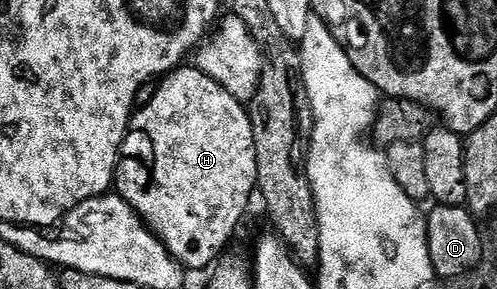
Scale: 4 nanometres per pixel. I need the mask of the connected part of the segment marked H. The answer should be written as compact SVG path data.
M183 65L170 72L158 84L156 96L147 105L138 108L132 114L130 128L127 136L123 138L119 163L115 167L113 187L120 197L140 215L143 222L159 236L159 239L167 246L169 254L177 262L182 263L184 268L191 269L191 267L207 266L210 268L224 254L223 246L234 237L235 230L238 229L239 222L242 221L243 214L246 213L247 206L251 203L251 194L253 196L256 194L257 181L257 157L254 155L253 129L248 108L242 102L234 99L213 77L206 76L194 65Z

